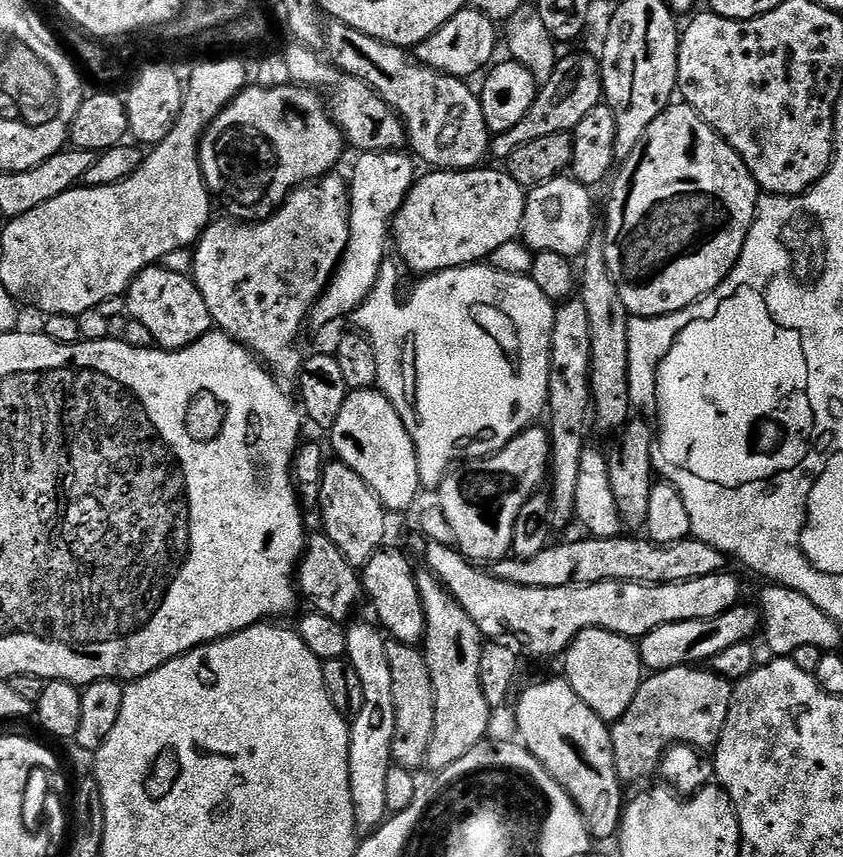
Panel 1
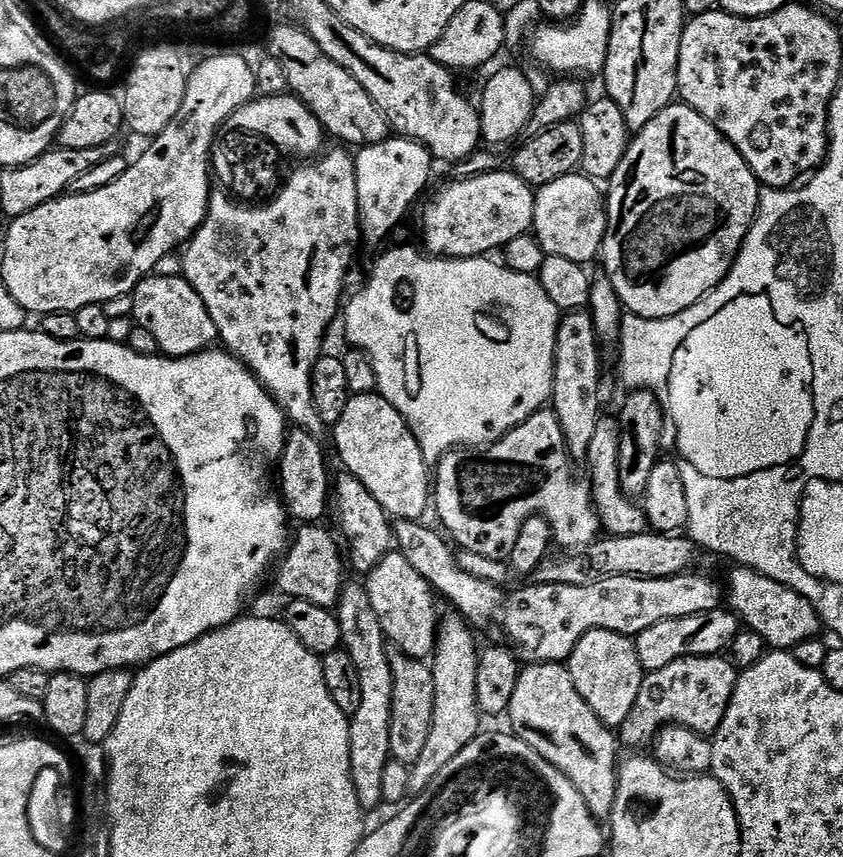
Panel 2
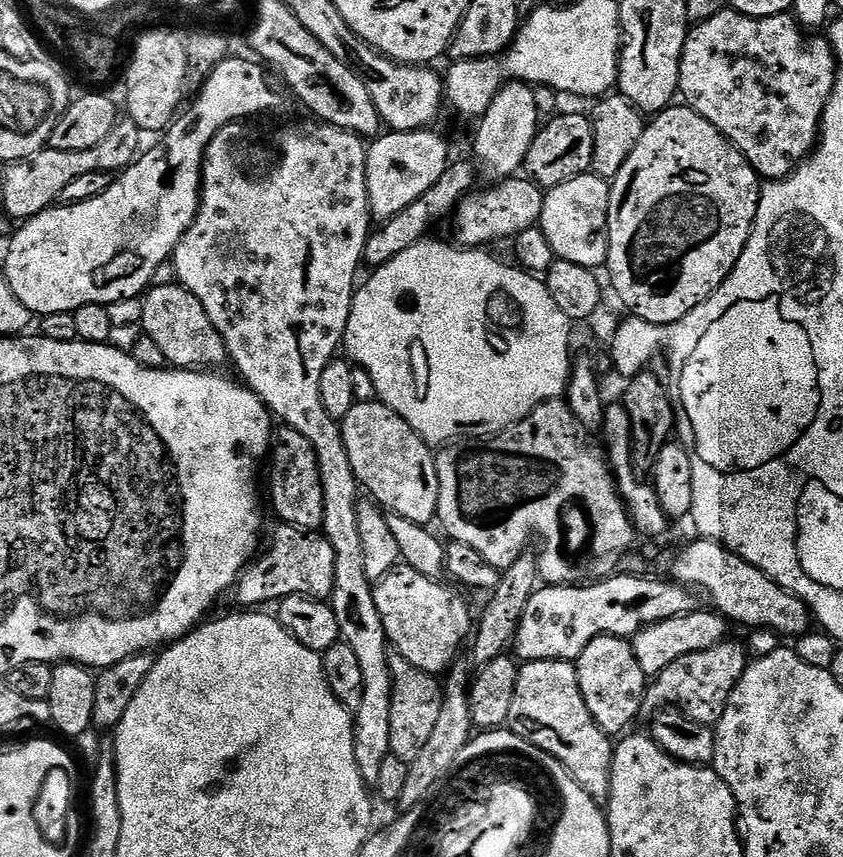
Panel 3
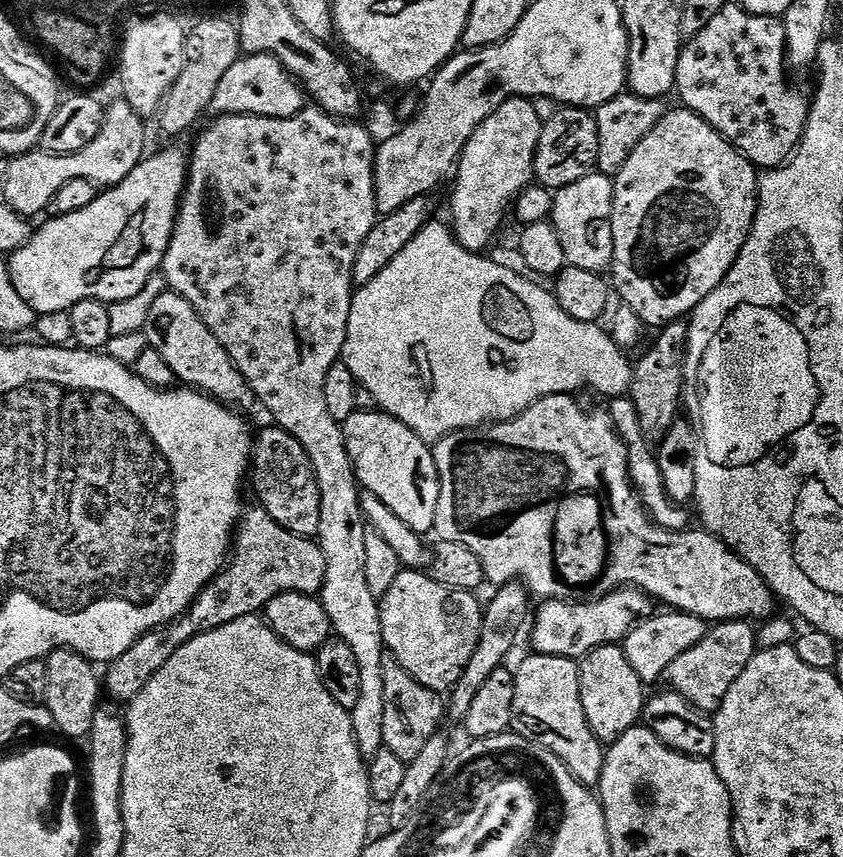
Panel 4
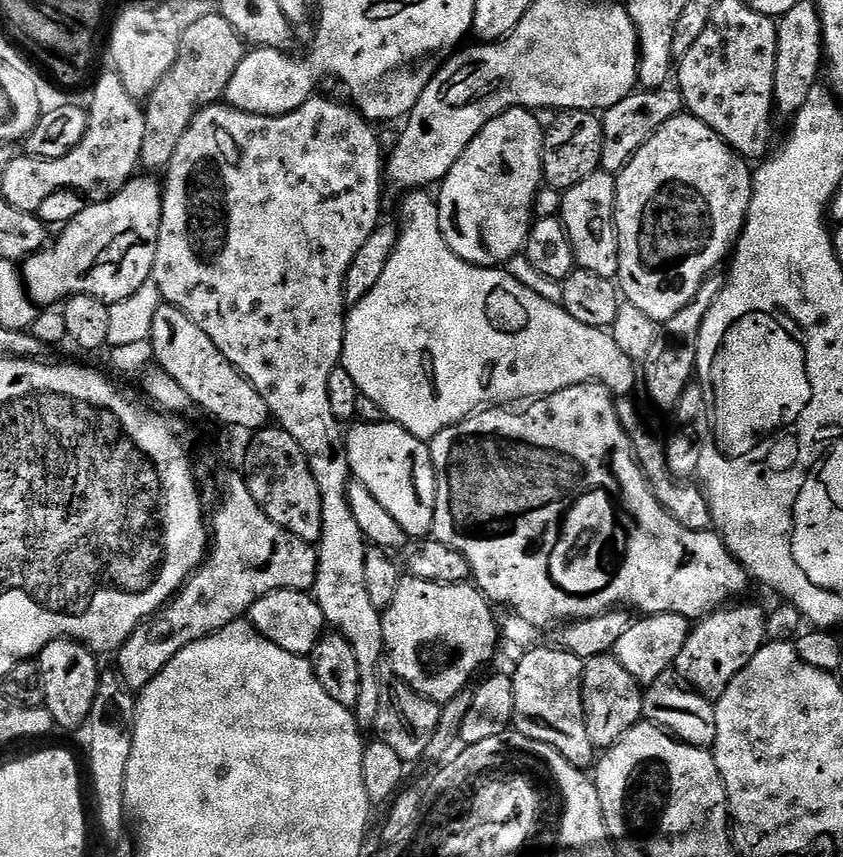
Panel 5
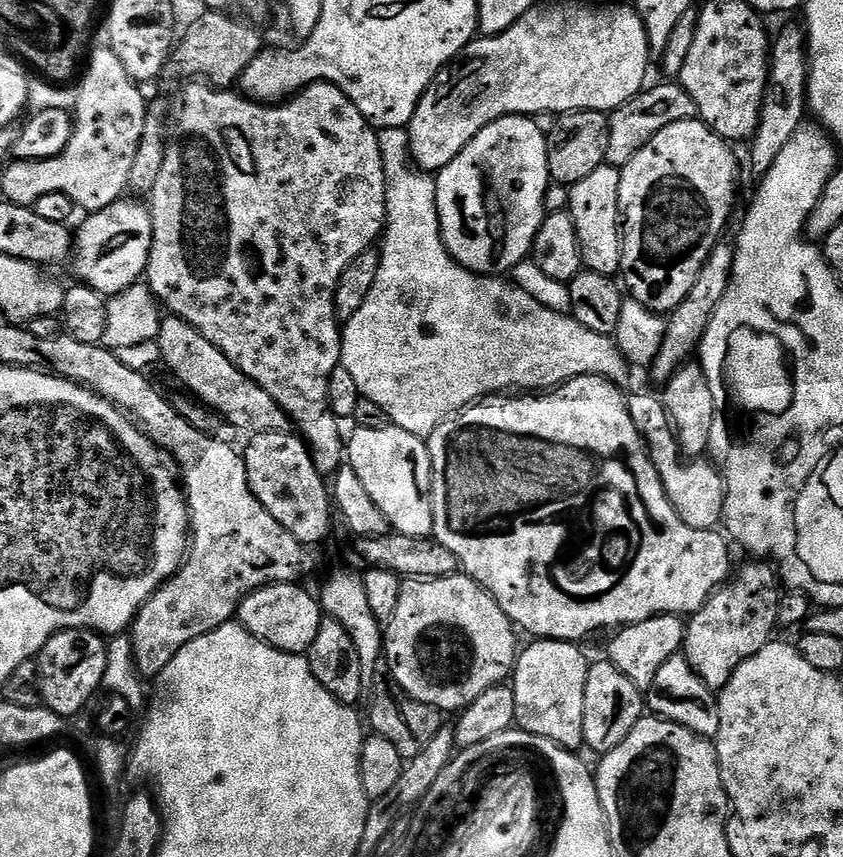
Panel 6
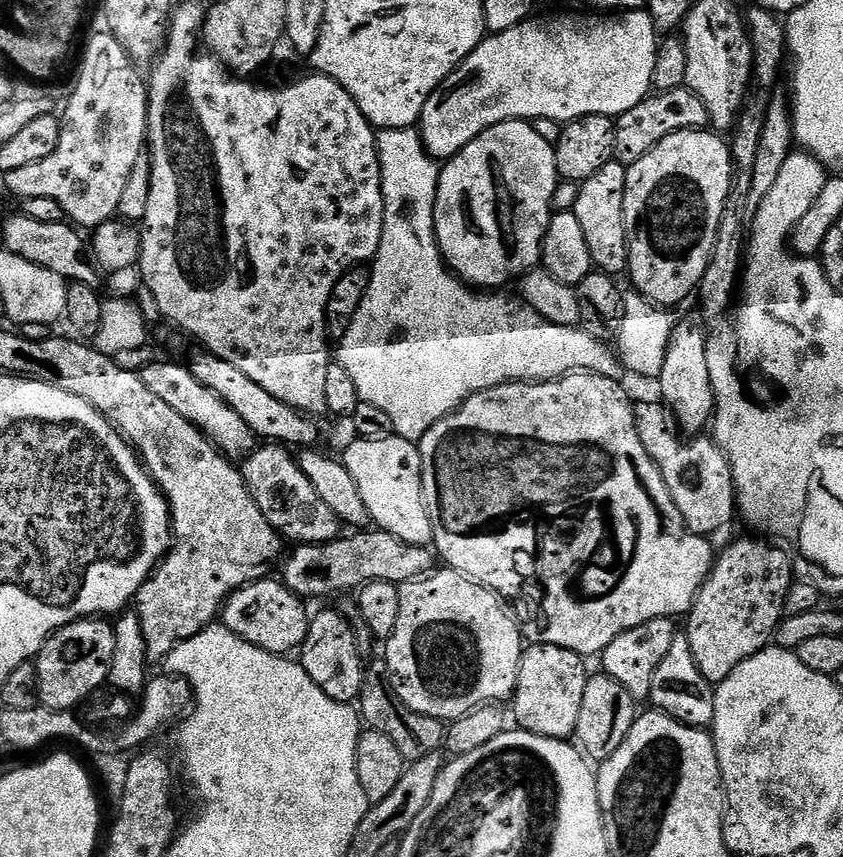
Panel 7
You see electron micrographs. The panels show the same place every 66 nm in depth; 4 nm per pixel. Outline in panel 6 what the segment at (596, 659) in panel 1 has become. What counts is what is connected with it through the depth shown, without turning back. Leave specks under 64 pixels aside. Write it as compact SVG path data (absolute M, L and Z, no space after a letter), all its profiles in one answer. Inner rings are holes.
M604 658L597 664L596 661L589 663L582 706L582 734L587 751L603 754L614 750L645 715L645 693L638 686L634 686L634 682L630 682L630 678L622 674L622 670L618 670Z

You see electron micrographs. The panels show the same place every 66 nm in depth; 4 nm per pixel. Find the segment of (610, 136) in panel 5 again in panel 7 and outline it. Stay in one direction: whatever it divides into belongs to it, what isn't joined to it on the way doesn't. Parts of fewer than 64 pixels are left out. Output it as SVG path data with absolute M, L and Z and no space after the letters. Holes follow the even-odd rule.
M687 86L669 92L656 92L649 94L645 100L638 102L638 106L626 110L622 115L615 117L616 129L614 130L614 157L615 163L625 166L638 162L662 138L670 138L670 134L678 134L678 130L701 130L709 127L706 106L702 106L702 98L694 94Z

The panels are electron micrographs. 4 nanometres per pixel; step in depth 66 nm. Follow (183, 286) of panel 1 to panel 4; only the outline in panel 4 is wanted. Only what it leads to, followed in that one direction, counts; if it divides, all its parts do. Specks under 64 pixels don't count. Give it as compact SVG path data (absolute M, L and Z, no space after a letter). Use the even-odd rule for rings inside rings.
M167 290L154 299L142 331L148 339L148 347L162 354L162 359L170 365L170 370L181 385L195 388L236 410L245 410L254 404L252 388L232 364L230 354L226 354L222 342L210 334L206 322L198 318L198 310L194 310L194 306L190 306L190 302L186 302L186 298L177 292Z

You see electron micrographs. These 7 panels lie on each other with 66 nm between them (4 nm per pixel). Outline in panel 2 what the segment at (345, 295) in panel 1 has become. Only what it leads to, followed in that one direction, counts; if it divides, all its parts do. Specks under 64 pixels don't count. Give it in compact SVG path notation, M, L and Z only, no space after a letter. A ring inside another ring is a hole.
M389 138L381 144L368 144L355 153L358 174L360 231L367 244L380 244L412 208L432 176L434 157L417 140Z

